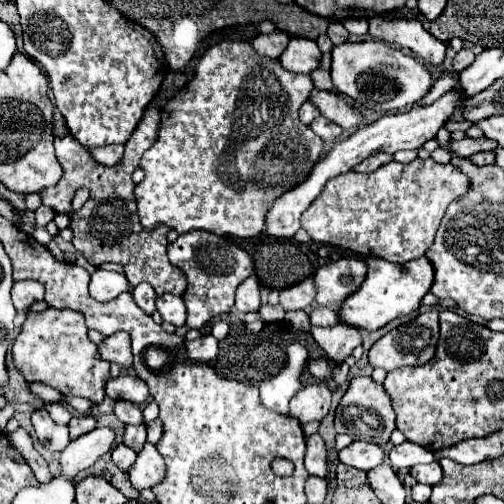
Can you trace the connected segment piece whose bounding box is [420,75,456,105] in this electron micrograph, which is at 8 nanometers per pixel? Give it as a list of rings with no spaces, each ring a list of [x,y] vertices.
[[[442,75],[442,77],[432,85],[432,89],[424,95],[424,99],[420,101],[420,105],[430,105],[430,103],[434,103],[438,97],[442,97],[444,93],[448,93],[454,85],[456,85],[456,79],[452,79],[450,75]]]

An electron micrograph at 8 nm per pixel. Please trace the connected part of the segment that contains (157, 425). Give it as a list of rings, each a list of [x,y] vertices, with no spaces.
[[[156,419],[152,423],[146,423],[146,429],[148,429],[148,441],[152,445],[156,445],[160,441],[160,437],[162,437],[162,421]]]

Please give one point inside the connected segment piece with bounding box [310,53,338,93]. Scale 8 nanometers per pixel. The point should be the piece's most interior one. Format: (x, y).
(321, 75)

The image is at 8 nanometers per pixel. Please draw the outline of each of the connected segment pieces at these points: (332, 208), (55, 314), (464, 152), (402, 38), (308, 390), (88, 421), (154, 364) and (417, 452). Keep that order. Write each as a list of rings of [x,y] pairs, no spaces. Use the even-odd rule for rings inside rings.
[[[414,159],[412,163],[398,163],[398,161],[390,161],[382,167],[378,167],[376,171],[372,173],[356,173],[356,171],[348,171],[344,175],[338,175],[334,179],[330,179],[322,191],[322,195],[304,211],[301,215],[301,227],[312,237],[312,241],[316,243],[328,243],[328,245],[334,245],[334,247],[340,247],[340,249],[346,249],[346,251],[352,251],[354,255],[358,257],[380,257],[380,259],[386,259],[386,261],[392,261],[392,263],[406,263],[406,261],[412,261],[412,259],[418,259],[426,253],[426,249],[434,243],[434,235],[438,231],[438,225],[442,221],[442,215],[446,213],[446,207],[454,201],[454,199],[460,199],[462,195],[466,195],[466,191],[470,191],[470,179],[466,175],[462,175],[462,171],[458,171],[458,167],[454,167],[452,163],[448,165],[440,165],[436,163],[434,159]]]
[[[52,307],[42,313],[30,313],[12,345],[12,353],[24,379],[30,383],[38,381],[64,395],[88,397],[94,403],[102,403],[106,397],[104,387],[110,379],[110,363],[100,359],[98,347],[88,339],[82,313],[78,311]]]
[[[464,137],[460,141],[454,141],[450,139],[450,149],[458,155],[458,157],[470,157],[478,151],[494,151],[498,145],[486,137],[482,139],[470,139],[470,137]]]
[[[372,17],[370,19],[370,35],[376,41],[384,43],[394,43],[400,47],[410,49],[416,53],[420,59],[440,67],[446,55],[446,43],[434,39],[420,21],[416,19],[382,19],[382,17]]]
[[[308,385],[300,389],[294,399],[290,401],[290,415],[296,417],[300,423],[320,421],[328,415],[330,409],[330,389],[326,385]]]
[[[92,415],[72,417],[70,423],[68,423],[68,427],[70,427],[70,437],[72,437],[72,439],[78,439],[80,435],[84,435],[84,433],[96,429],[96,419],[94,419]]]
[[[148,349],[146,351],[146,363],[152,367],[152,369],[162,369],[164,365],[168,365],[172,359],[166,351],[162,349]]]
[[[404,441],[402,445],[394,445],[390,451],[390,463],[394,469],[410,469],[412,465],[428,464],[432,461],[434,461],[432,451],[410,441]]]

